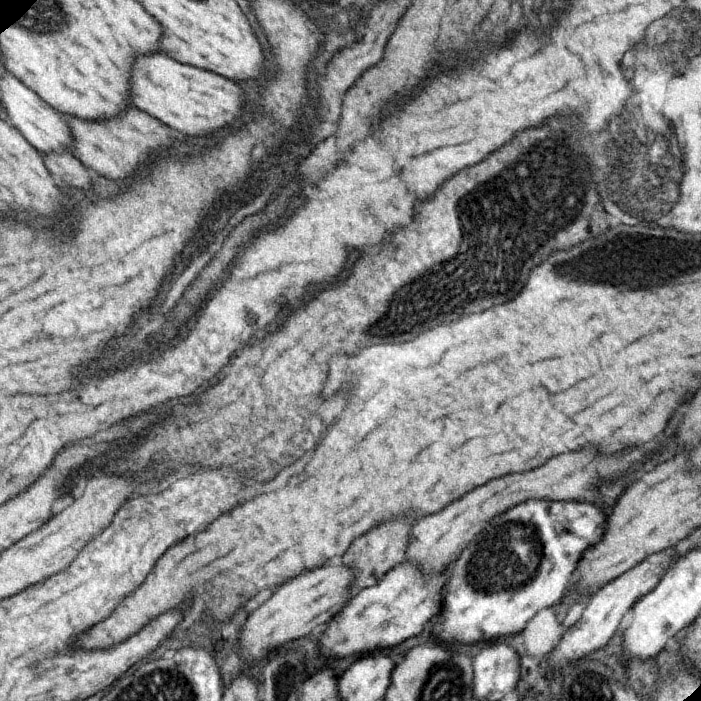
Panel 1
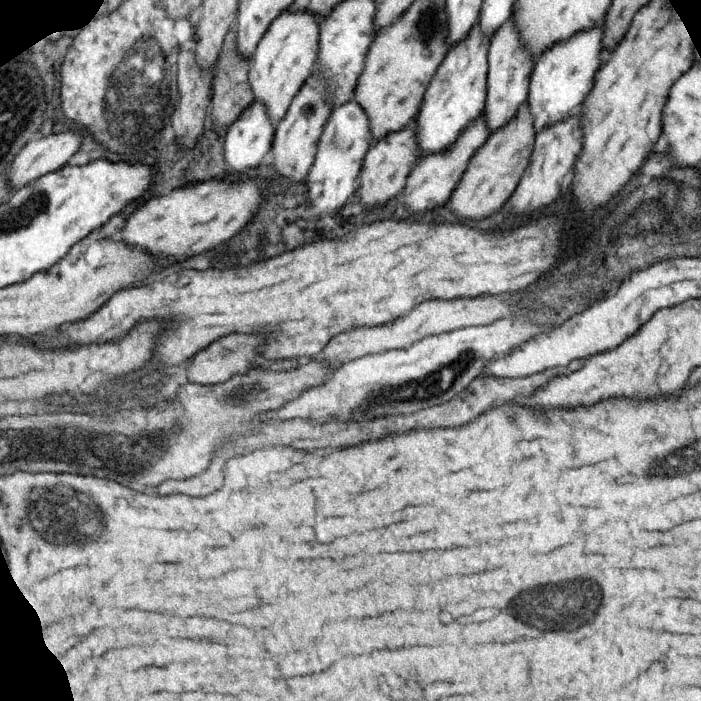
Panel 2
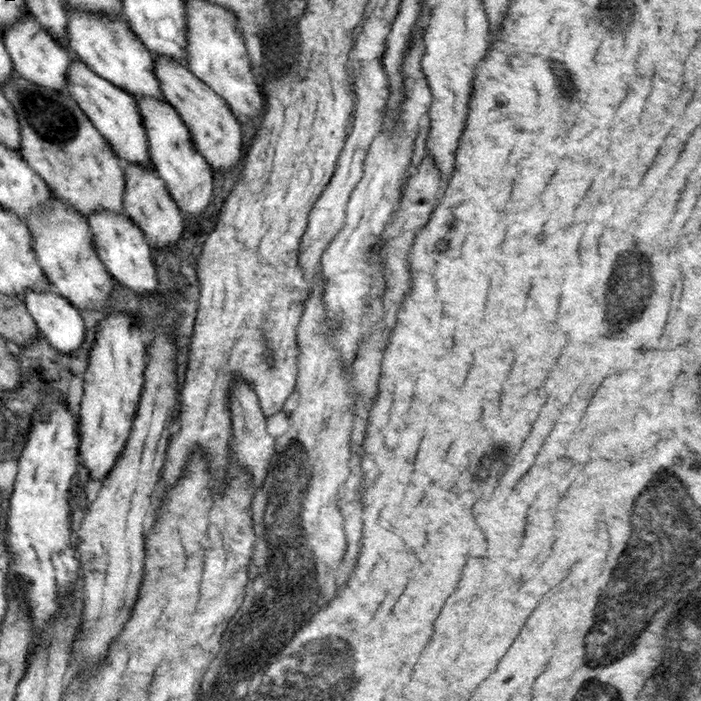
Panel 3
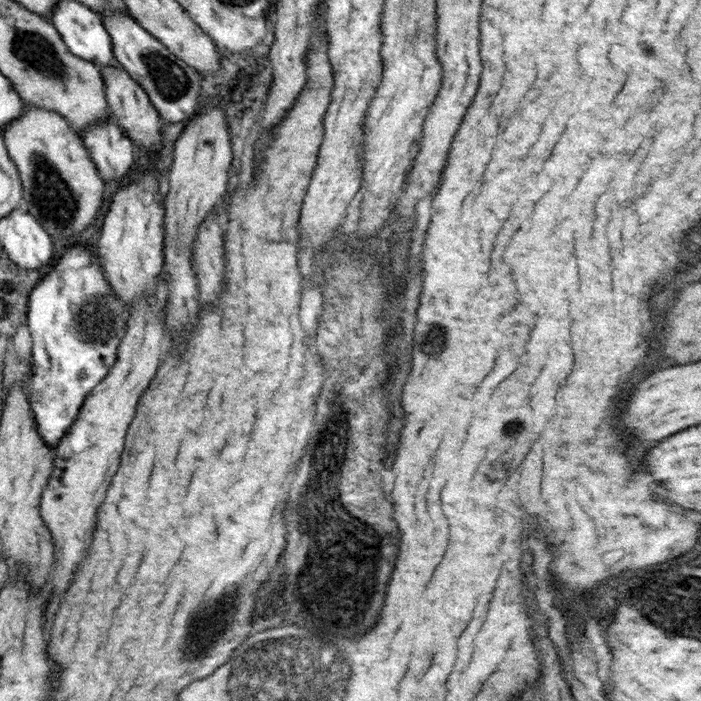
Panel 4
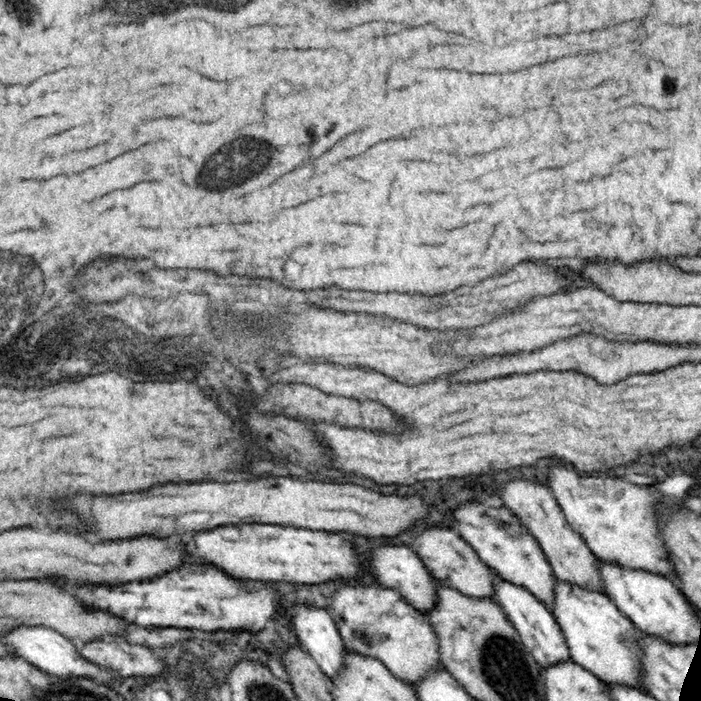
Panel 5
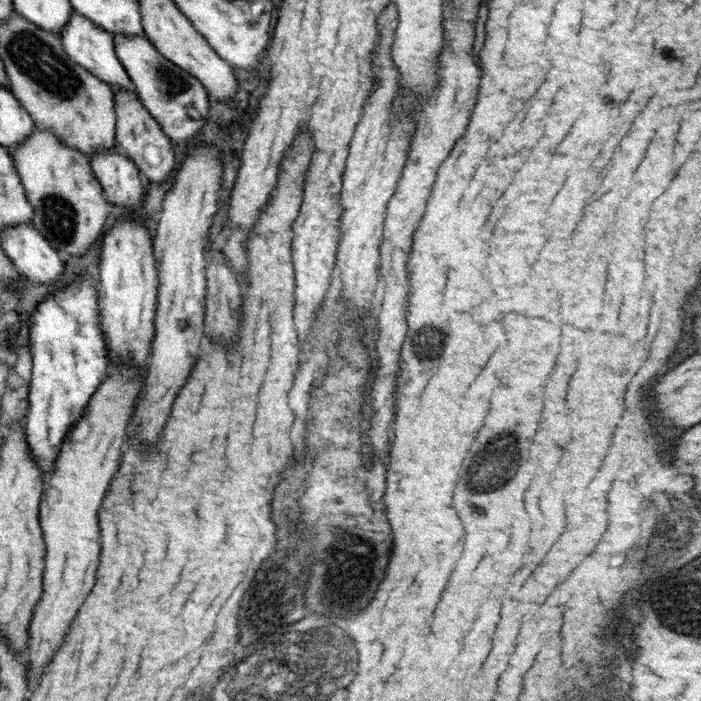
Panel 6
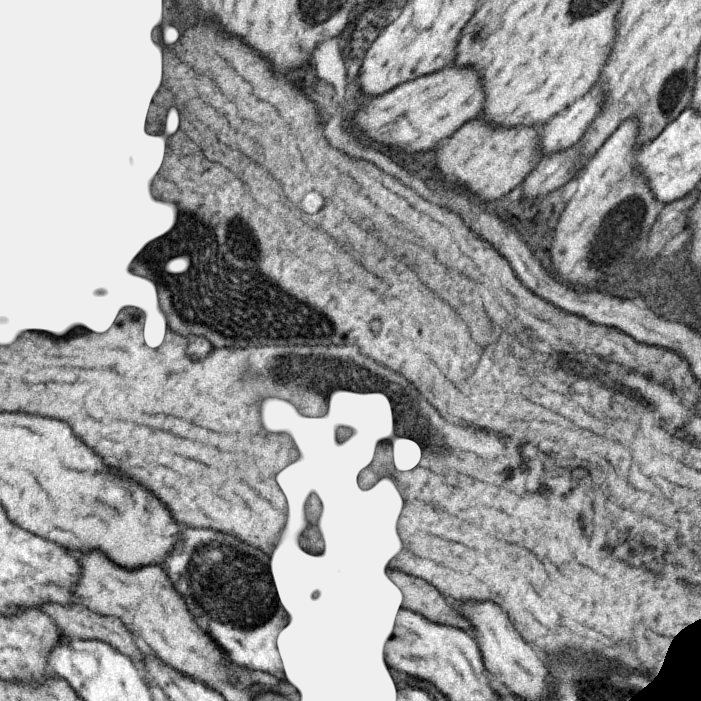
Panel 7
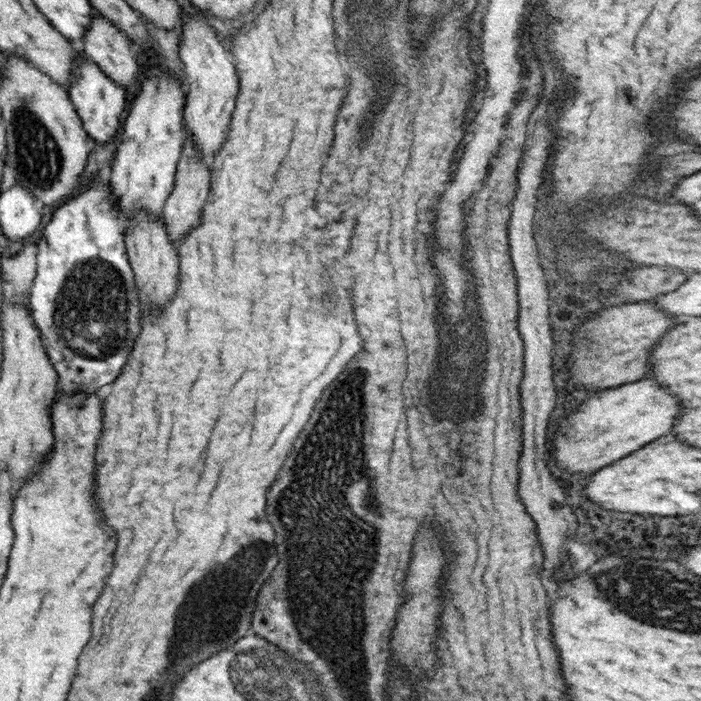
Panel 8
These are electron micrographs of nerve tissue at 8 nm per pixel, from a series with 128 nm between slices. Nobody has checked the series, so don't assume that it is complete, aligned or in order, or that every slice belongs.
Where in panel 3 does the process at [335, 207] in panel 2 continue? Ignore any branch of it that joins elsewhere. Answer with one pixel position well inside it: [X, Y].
[124, 252]

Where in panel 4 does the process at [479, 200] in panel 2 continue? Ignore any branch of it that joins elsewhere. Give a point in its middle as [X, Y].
[148, 0]

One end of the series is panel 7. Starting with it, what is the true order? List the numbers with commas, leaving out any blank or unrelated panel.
7, 8, 1, 4, 6, 5, 3, 2

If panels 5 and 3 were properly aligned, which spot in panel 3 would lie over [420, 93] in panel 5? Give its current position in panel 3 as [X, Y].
[592, 301]

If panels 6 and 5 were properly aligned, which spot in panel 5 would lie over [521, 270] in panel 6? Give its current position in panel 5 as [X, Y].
[427, 176]

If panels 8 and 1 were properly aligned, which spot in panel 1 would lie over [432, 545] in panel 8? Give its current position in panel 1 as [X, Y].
[432, 156]

